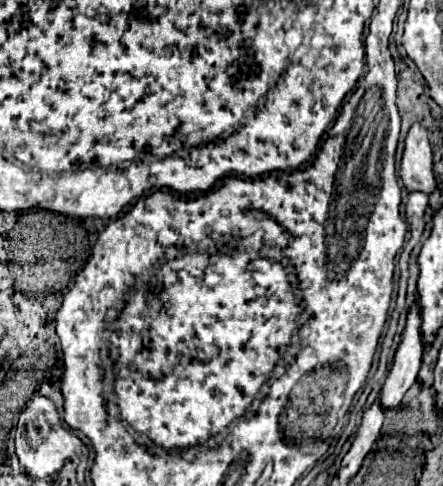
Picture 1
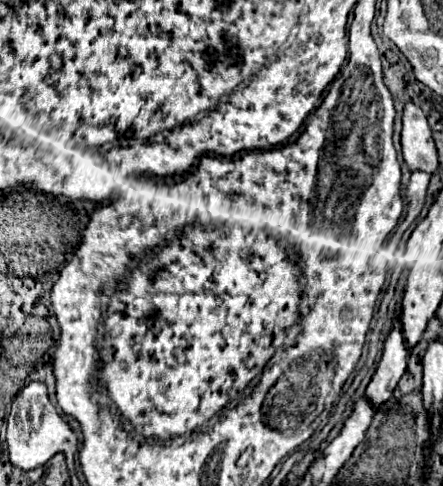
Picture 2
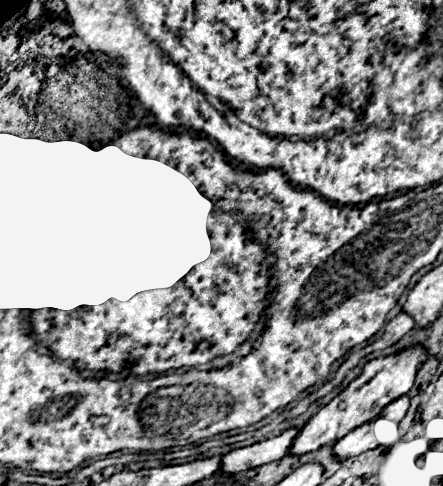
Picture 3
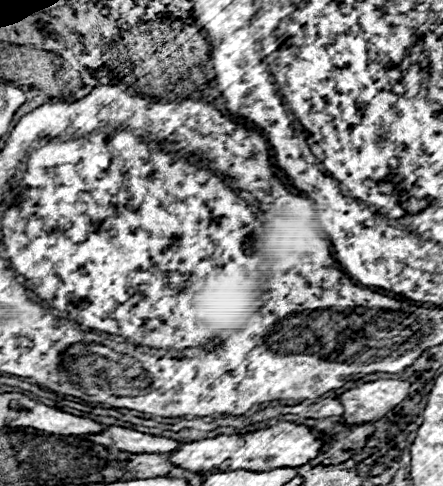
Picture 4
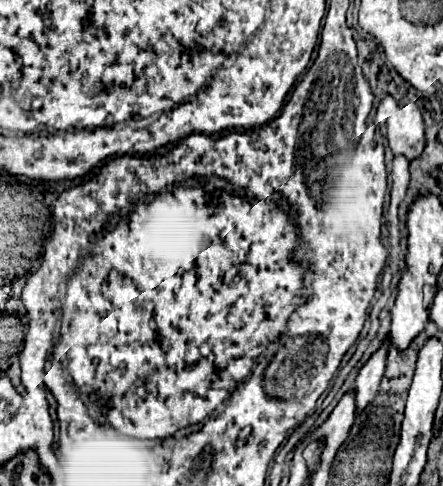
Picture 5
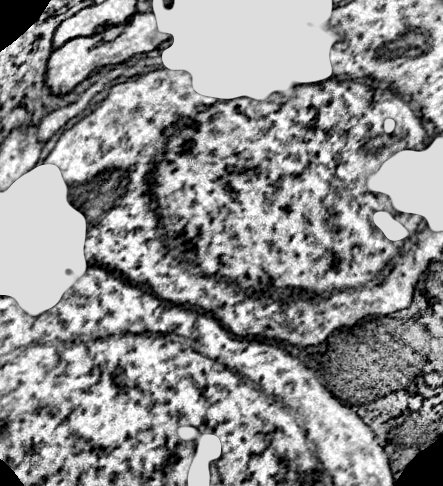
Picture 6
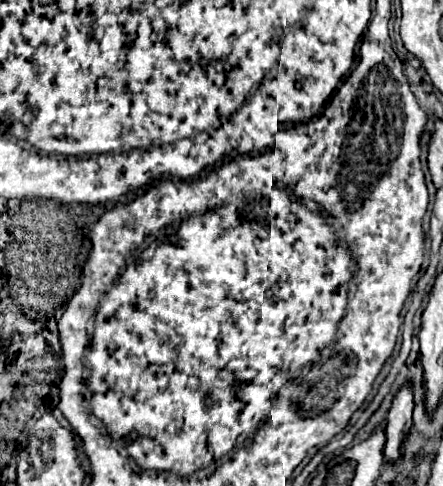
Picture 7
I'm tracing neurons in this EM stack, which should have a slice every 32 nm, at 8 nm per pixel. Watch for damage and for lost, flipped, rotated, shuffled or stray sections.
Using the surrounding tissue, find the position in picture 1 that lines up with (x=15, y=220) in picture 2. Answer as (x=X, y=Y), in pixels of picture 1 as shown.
(x=26, y=243)

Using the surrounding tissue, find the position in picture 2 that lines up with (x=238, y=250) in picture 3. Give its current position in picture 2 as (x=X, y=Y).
(x=244, y=241)

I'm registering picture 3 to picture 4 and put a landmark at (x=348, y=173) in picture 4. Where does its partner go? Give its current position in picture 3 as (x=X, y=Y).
(x=291, y=121)

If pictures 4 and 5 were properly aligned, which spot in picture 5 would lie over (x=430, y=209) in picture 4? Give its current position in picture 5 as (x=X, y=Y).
(x=226, y=26)

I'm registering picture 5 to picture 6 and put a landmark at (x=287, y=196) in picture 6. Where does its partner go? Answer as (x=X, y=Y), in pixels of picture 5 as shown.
(x=183, y=285)

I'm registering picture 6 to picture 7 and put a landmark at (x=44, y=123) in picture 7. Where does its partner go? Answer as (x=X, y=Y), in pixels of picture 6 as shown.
(x=280, y=448)

